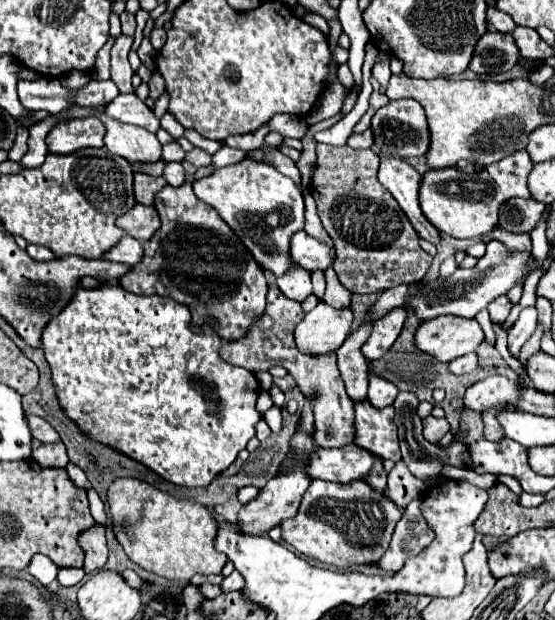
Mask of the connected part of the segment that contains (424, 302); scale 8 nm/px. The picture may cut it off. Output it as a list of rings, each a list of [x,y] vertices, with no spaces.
[[[491,240],[487,244],[485,256],[479,258],[475,268],[469,268],[469,270],[457,268],[447,280],[439,278],[437,282],[431,282],[431,284],[427,284],[423,288],[413,284],[405,308],[413,308],[415,314],[421,320],[431,320],[431,318],[437,318],[441,314],[475,318],[475,314],[479,310],[487,308],[487,304],[491,300],[495,300],[497,296],[507,294],[513,286],[523,284],[527,280],[527,276],[533,272],[531,258],[533,258],[533,254],[529,250],[511,250],[503,242]]]

